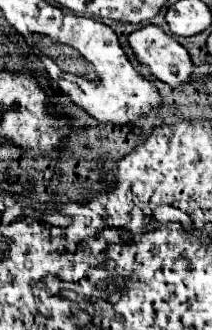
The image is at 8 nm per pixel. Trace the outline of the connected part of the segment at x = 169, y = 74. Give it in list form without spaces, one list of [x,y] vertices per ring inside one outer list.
[[[144,25],[128,35],[128,43],[136,59],[150,69],[150,73],[176,87],[190,79],[192,61],[188,51],[158,25]]]

